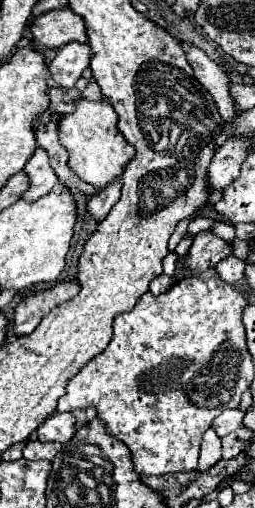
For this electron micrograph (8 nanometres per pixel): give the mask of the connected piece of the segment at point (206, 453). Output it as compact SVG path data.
M208 428L202 436L202 450L200 450L200 472L210 470L218 460L222 460L222 444L220 444L220 436Z

